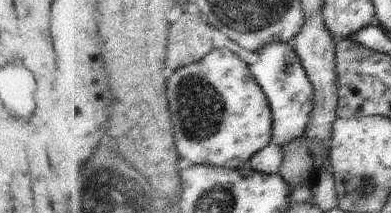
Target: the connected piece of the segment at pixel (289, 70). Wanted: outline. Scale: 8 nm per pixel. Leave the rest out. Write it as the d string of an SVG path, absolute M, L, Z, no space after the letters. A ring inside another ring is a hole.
M272 43L249 59L253 73L268 93L274 113L273 143L285 149L300 138L306 137L312 113L316 108L316 89L300 54L291 43Z

